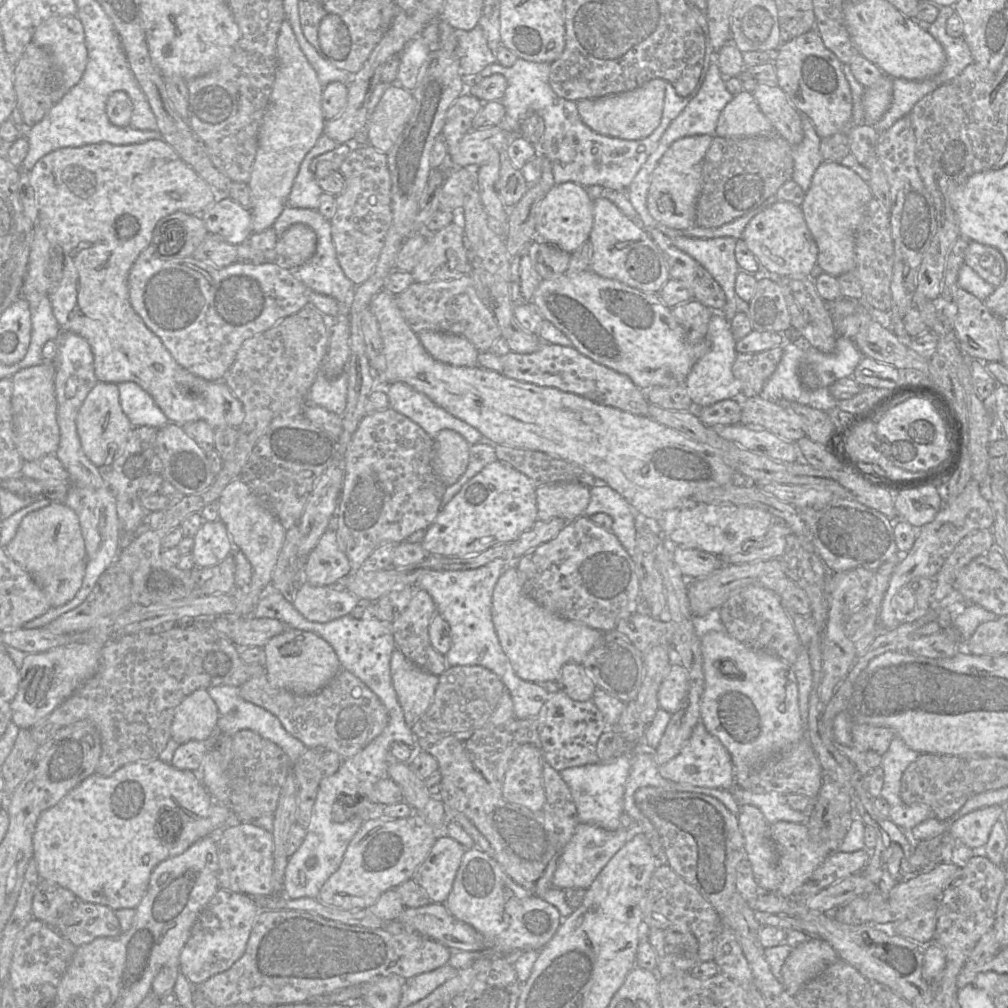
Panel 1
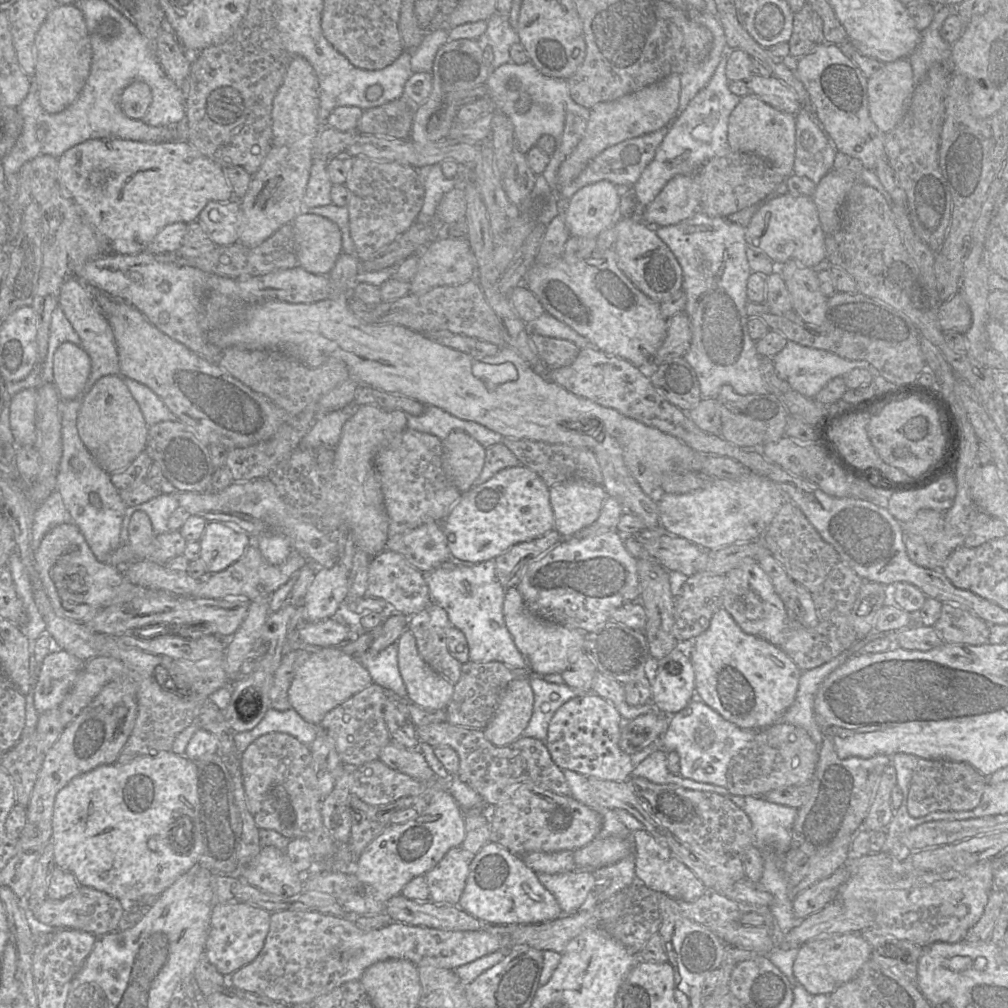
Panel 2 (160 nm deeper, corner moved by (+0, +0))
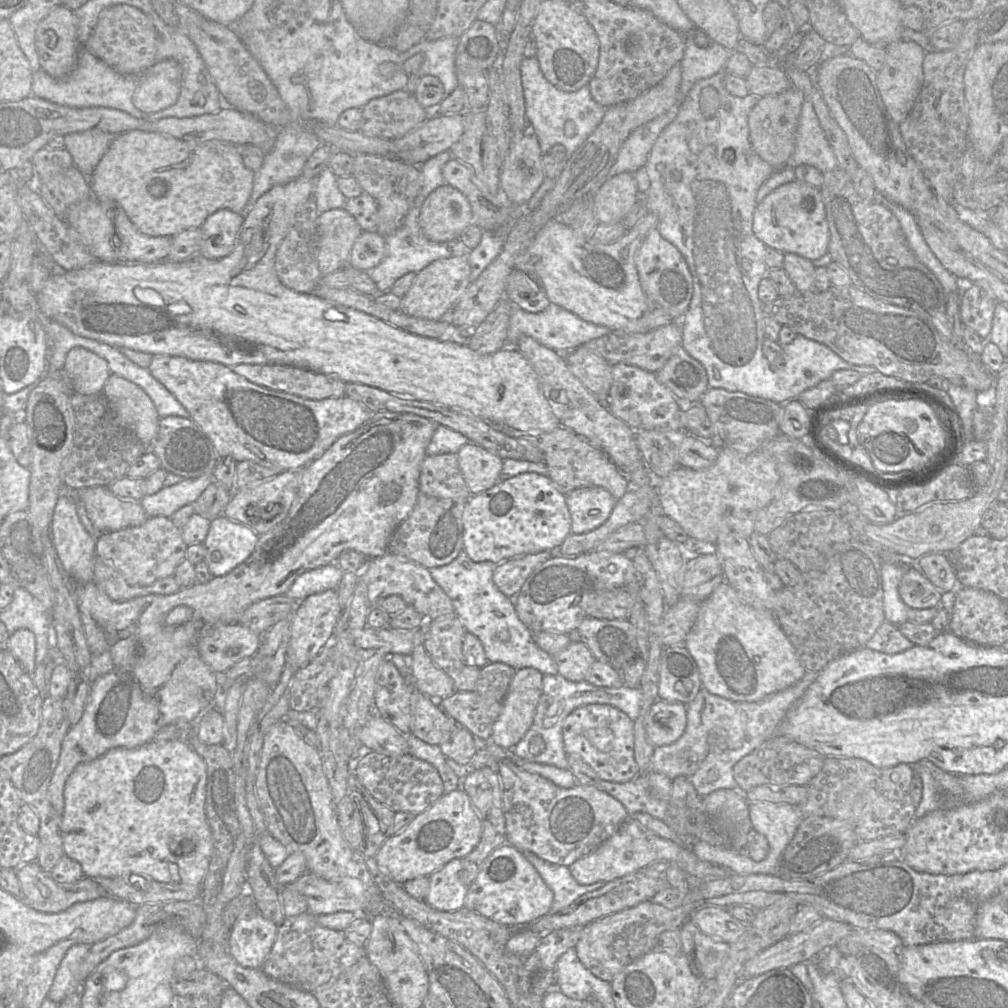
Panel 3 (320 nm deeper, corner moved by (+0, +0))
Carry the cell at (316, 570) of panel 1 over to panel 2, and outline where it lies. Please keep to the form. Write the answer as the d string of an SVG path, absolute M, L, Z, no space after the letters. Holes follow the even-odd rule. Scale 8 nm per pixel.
M342 564L319 568L304 598L308 622L318 622L336 616L347 602L348 571Z

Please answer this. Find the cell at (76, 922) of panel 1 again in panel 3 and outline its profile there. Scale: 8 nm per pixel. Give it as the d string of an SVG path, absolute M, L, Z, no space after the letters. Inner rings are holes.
M37 862L16 869L22 900L43 913L59 913L71 906L108 896L95 879L83 877L75 883L57 883Z

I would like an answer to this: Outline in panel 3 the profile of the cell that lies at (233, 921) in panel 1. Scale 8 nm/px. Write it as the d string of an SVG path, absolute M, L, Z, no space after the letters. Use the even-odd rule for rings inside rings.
M260 913L238 920L227 939L228 953L245 968L260 968L269 955L278 926Z

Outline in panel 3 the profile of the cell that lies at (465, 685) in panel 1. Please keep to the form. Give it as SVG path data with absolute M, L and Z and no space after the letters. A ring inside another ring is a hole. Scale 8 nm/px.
M488 663L480 668L475 692L487 701L503 702L517 670L504 663Z

